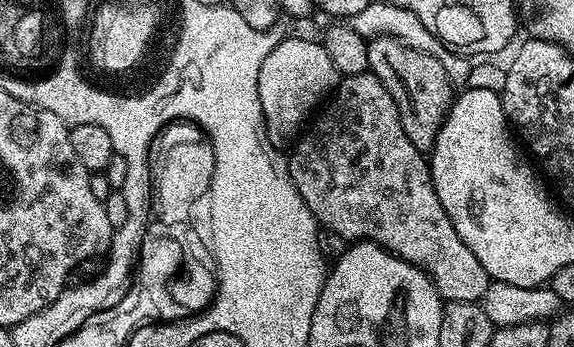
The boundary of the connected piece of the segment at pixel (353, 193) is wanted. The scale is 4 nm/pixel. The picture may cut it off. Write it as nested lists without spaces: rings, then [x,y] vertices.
[[[371,72],[344,75],[325,108],[312,119],[313,127],[311,122],[296,139],[297,147],[287,158],[291,180],[318,227],[339,232],[349,244],[374,242],[397,258],[407,260],[432,280],[445,302],[480,302],[491,281],[487,268],[475,260],[475,252],[467,248],[459,232],[455,232],[451,216],[447,216],[443,204],[439,204],[428,157],[407,140],[395,100],[391,100],[391,92],[383,88],[383,80]]]

